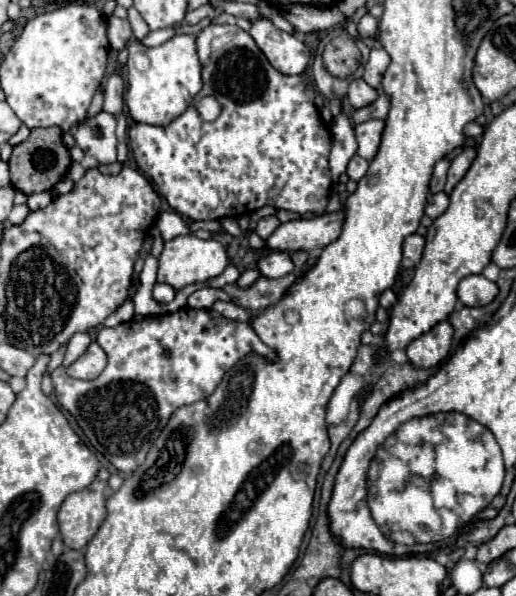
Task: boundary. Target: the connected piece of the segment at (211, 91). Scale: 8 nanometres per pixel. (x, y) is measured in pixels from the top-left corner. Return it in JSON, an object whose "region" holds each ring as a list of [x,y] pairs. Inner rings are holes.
{"region":[[[210,24],[200,30],[196,36],[196,50],[202,62],[204,86],[188,110],[168,126],[134,124],[128,130],[138,170],[178,214],[192,220],[238,218],[268,204],[298,214],[324,214],[332,186],[328,170],[332,138],[314,106],[314,84],[308,72],[298,76],[280,74],[272,68],[248,32],[228,24]],[[204,96],[214,96],[222,106],[214,122],[204,122],[196,110]]]}

